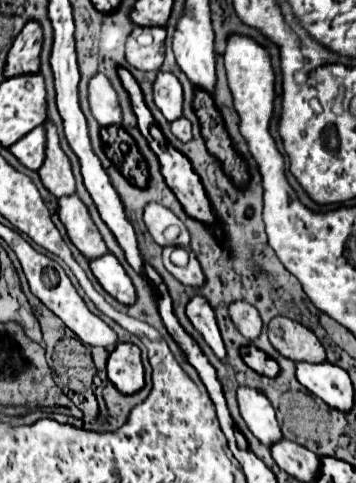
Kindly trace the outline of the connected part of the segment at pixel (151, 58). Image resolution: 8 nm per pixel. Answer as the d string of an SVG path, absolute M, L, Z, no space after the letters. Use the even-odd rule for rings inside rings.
M134 28L132 34L126 40L126 60L130 66L138 70L160 70L162 60L164 60L164 38L166 30L164 28ZM142 32L152 34L152 44L150 46L140 46L138 36Z

